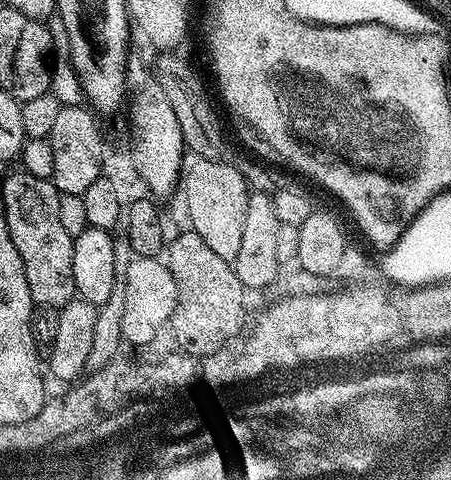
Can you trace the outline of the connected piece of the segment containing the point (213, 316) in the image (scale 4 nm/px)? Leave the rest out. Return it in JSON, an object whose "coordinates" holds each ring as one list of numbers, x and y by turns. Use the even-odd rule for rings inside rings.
{"coordinates":[[184,231,170,238,165,249,165,260,169,271,178,281,176,296,179,298,178,313,175,314,176,336,184,349,193,353,210,352,215,345,222,344,234,331,245,325,247,301,241,279,237,279,235,266,221,259,201,239,201,235]]}

